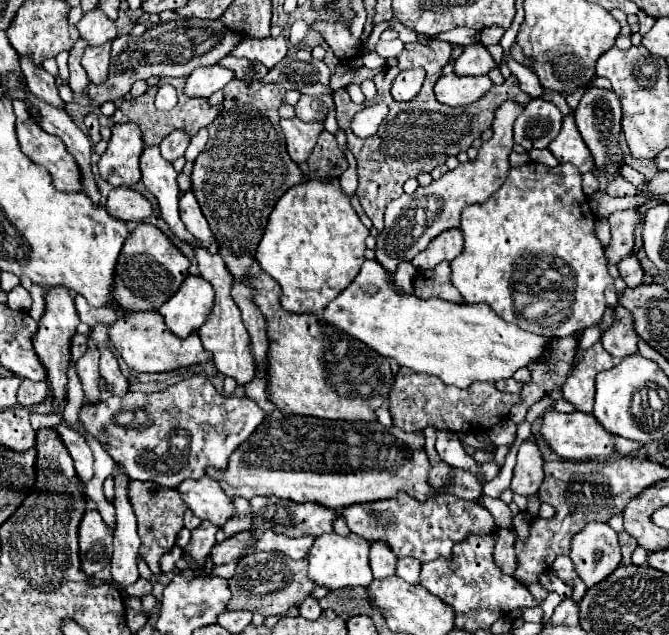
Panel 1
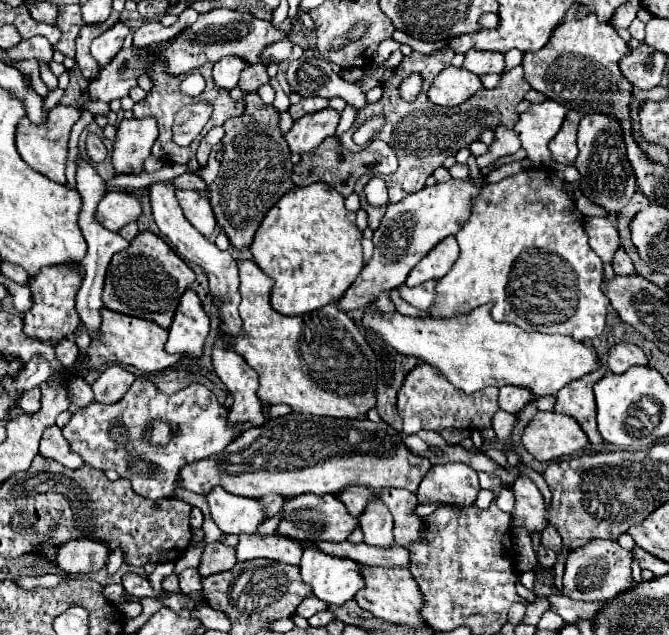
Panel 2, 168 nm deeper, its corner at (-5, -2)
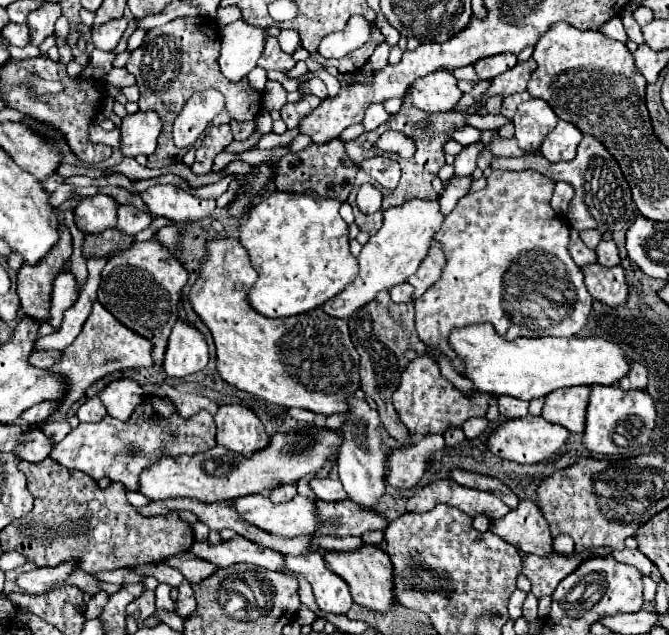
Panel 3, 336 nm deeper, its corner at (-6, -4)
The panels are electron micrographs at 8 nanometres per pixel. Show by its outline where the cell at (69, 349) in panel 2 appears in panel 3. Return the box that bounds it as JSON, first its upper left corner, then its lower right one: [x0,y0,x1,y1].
[29,350,61,369]

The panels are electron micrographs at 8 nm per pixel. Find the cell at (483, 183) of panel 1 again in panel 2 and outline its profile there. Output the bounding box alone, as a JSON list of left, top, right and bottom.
[338,179,482,309]

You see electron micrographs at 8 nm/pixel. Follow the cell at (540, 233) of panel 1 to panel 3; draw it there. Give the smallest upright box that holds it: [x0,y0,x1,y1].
[415,169,593,373]

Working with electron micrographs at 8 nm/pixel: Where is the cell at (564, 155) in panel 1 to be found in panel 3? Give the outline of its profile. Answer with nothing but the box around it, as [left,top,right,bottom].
[541,121,583,163]

